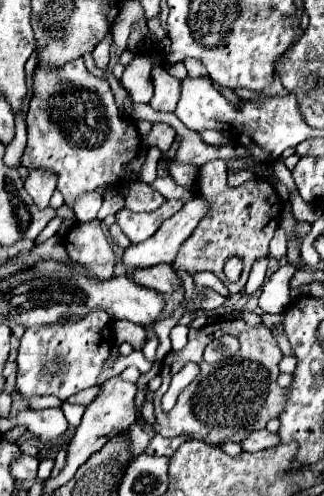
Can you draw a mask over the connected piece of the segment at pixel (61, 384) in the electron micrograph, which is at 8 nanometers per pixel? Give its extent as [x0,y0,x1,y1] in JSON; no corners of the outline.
[16,311,152,399]

